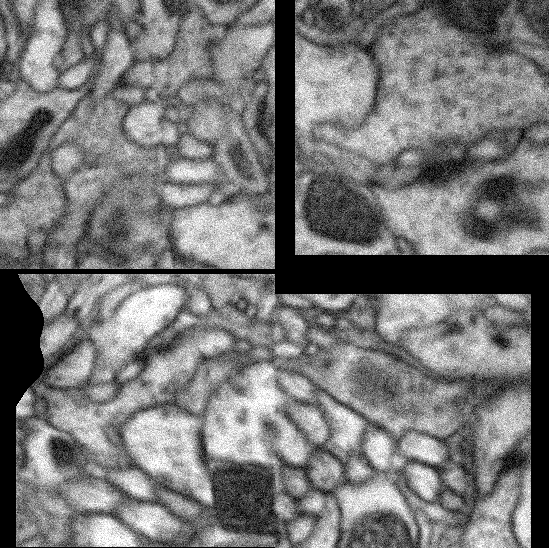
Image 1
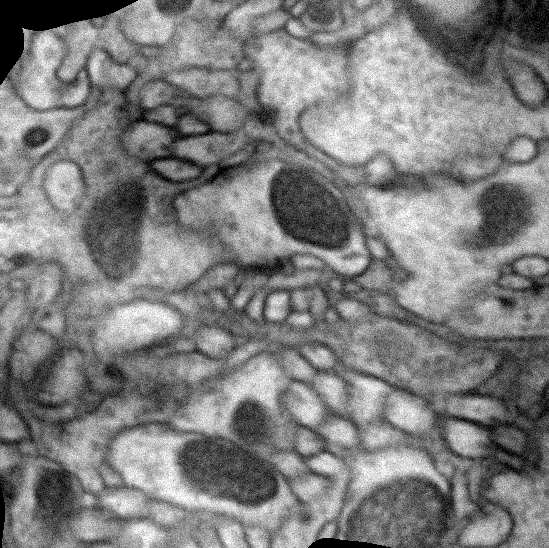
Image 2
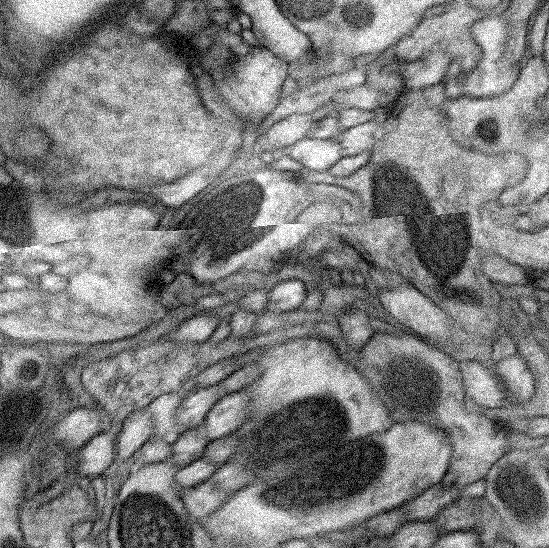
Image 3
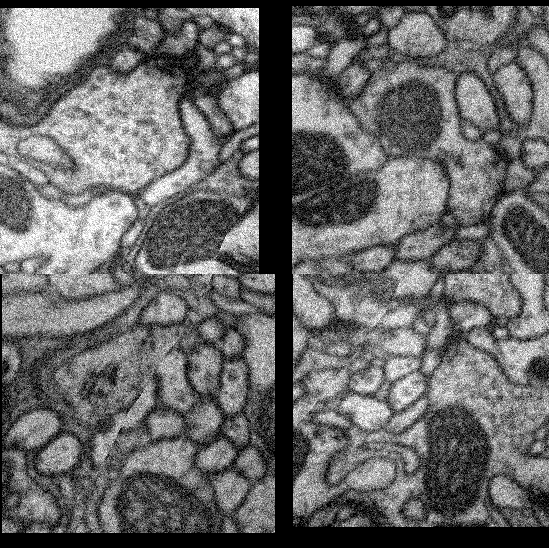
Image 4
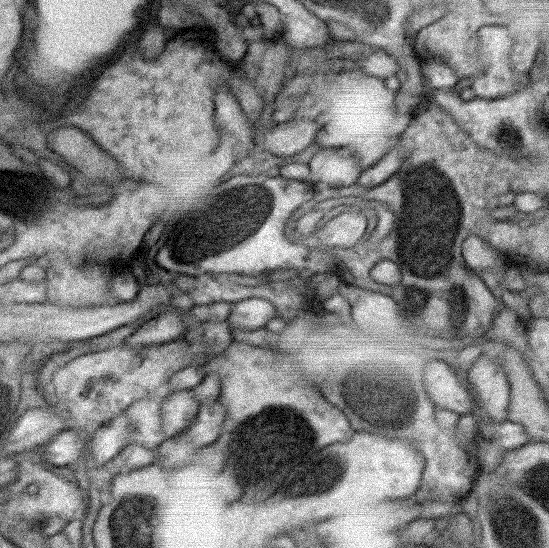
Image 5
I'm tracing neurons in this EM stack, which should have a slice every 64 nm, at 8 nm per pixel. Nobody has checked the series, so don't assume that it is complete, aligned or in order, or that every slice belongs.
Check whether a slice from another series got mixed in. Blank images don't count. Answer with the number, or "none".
none

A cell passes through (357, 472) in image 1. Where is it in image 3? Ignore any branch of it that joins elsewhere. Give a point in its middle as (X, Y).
(153, 451)

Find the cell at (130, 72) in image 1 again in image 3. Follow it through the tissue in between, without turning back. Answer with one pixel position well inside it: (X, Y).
(360, 97)

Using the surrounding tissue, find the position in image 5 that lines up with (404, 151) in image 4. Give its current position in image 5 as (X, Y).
(375, 426)

